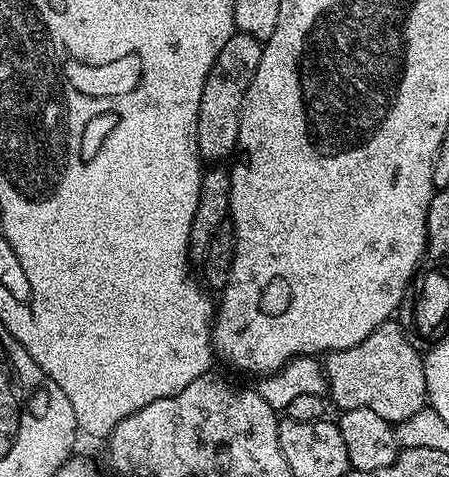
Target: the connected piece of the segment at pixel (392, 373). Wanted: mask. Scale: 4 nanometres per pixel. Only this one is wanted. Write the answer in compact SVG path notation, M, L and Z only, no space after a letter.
M390 318L370 336L363 338L363 342L347 350L328 353L324 357L323 367L325 377L329 379L328 399L332 403L334 400L338 409L349 411L366 407L396 426L426 407L425 362L422 353L418 345L406 336L404 327L396 319Z

